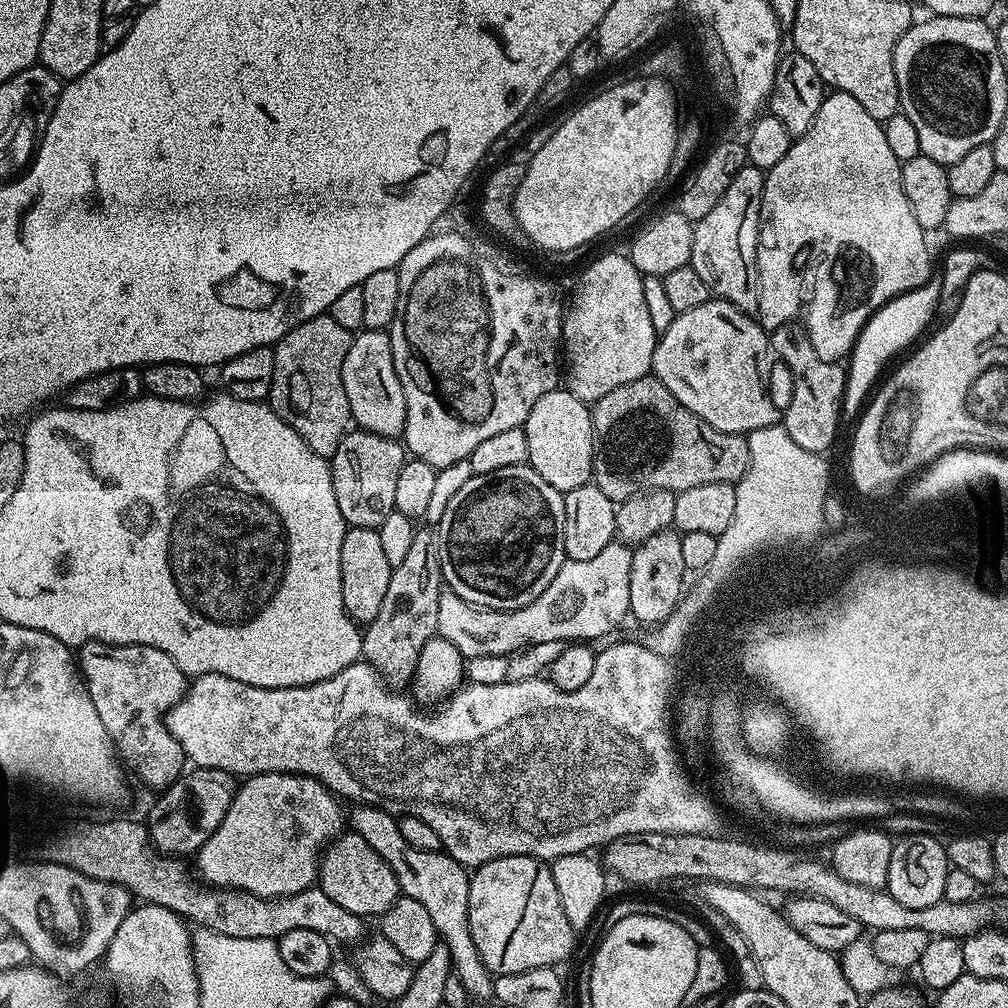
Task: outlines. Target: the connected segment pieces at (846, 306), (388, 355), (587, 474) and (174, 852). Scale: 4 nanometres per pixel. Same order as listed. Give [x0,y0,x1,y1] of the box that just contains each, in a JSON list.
[[756,90,934,364],[342,329,406,437],[522,390,596,493],[146,768,236,858]]

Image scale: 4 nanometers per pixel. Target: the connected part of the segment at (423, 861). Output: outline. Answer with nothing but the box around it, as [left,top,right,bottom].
[350,806,493,1001]

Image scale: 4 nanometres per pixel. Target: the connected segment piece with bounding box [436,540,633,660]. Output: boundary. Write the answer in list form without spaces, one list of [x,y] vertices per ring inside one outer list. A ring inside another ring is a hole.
[[[620,540],[608,543],[595,558],[565,559],[553,582],[526,607],[500,612],[478,608],[451,590],[441,592],[438,604],[437,635],[464,655],[465,659],[486,655],[512,656],[542,642],[589,641],[615,631],[631,608],[631,547]]]

